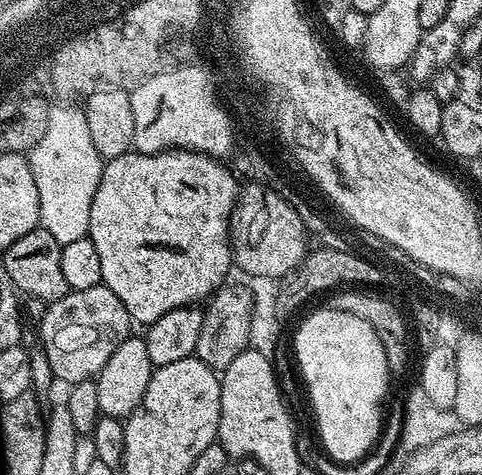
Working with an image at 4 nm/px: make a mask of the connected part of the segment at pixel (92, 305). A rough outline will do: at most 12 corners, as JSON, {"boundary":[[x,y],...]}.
{"boundary":[[104,284],[49,302],[42,349],[55,378],[97,378],[132,336]]}

